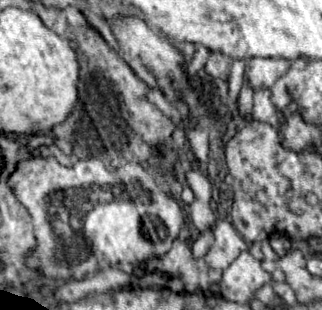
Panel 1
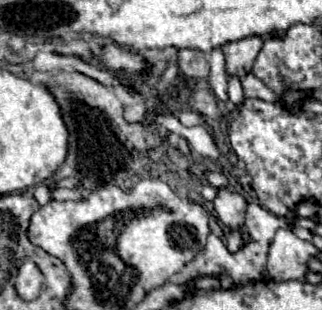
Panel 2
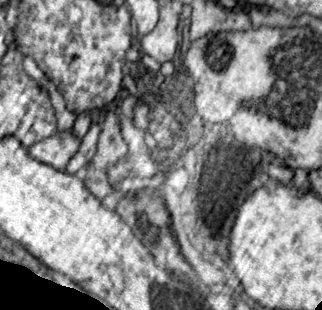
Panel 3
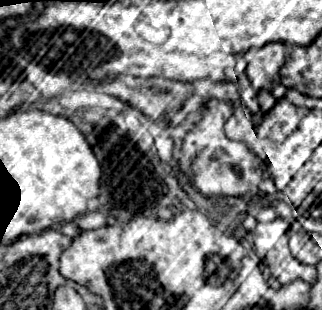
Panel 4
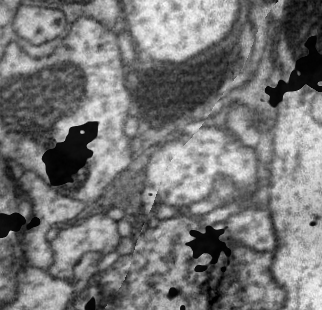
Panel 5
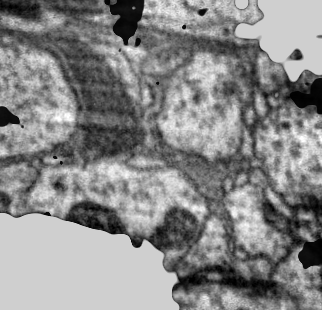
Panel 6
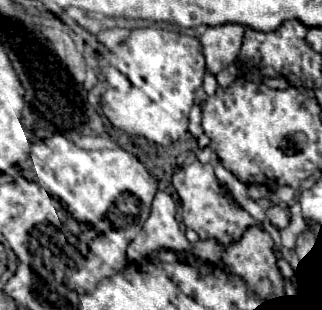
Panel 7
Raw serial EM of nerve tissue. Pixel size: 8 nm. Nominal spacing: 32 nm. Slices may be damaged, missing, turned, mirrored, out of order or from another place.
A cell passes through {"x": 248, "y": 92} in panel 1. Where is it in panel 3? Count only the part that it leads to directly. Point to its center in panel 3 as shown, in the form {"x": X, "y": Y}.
{"x": 83, "y": 121}

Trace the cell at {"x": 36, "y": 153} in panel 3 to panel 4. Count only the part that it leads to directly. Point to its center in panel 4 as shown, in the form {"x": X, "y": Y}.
{"x": 264, "y": 64}

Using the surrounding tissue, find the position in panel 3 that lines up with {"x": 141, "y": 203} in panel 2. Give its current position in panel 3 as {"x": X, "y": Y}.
{"x": 225, "y": 104}

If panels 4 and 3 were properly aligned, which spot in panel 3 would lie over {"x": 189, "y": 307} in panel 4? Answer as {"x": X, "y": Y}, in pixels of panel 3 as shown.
{"x": 267, "y": 46}

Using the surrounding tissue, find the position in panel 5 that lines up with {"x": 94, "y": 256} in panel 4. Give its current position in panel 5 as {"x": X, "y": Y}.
{"x": 92, "y": 55}

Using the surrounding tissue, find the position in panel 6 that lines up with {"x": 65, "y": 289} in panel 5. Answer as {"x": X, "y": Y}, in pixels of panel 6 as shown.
{"x": 295, "y": 244}

